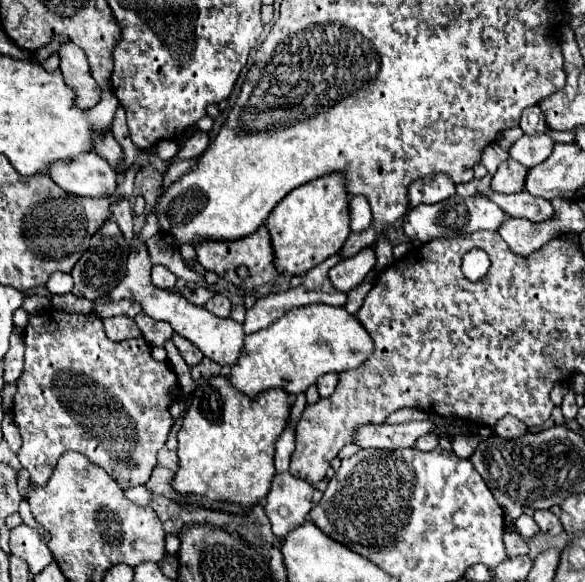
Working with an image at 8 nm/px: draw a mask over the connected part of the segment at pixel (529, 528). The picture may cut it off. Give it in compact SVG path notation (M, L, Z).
M522 514L522 516L514 522L514 526L518 528L518 532L520 532L520 535L525 540L530 539L539 531L536 522L534 522L534 518L530 518L530 516L526 516L526 514Z

